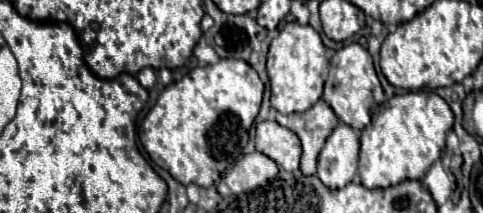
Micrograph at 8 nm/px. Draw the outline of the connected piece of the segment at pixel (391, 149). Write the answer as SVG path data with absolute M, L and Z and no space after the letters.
M418 90L390 98L373 113L370 123L360 134L360 182L366 188L386 188L402 180L422 180L426 170L442 156L442 150L446 146L446 132L452 128L452 122L454 114L450 106L434 92Z

